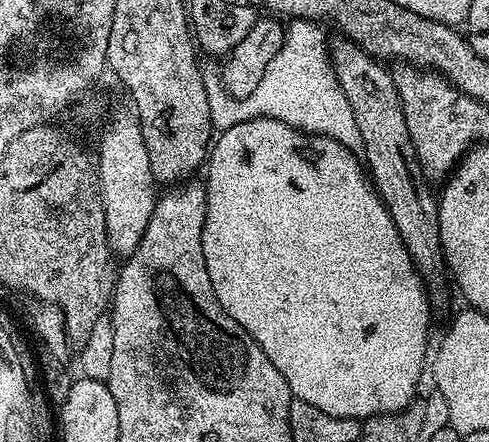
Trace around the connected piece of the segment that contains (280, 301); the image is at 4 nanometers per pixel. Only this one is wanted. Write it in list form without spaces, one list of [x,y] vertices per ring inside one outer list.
[[[252,118],[243,124],[235,124],[231,128],[222,130],[216,135],[207,154],[208,170],[209,175],[204,175],[203,178],[205,195],[207,196],[207,212],[203,224],[203,260],[207,260],[207,276],[211,276],[211,288],[215,288],[215,296],[219,300],[219,304],[223,304],[227,316],[231,316],[231,320],[240,324],[257,341],[259,348],[263,348],[263,352],[267,352],[267,360],[271,360],[271,364],[275,364],[275,368],[279,368],[279,372],[283,372],[283,380],[287,380],[289,391],[292,392],[293,397],[311,404],[311,408],[319,408],[319,412],[327,412],[327,416],[343,416],[344,418],[356,418],[358,420],[375,417],[379,414],[399,414],[401,410],[409,406],[414,401],[413,393],[417,390],[417,381],[421,378],[421,369],[424,366],[426,369],[427,366],[427,351],[430,349],[429,310],[431,311],[431,303],[429,294],[425,290],[425,282],[407,252],[403,236],[399,234],[399,228],[395,228],[395,220],[391,220],[391,212],[387,212],[385,201],[381,199],[380,194],[371,185],[370,179],[363,169],[362,159],[358,155],[352,154],[347,148],[343,148],[335,140],[324,138],[318,134],[306,134],[304,130],[297,130],[283,120]]]

